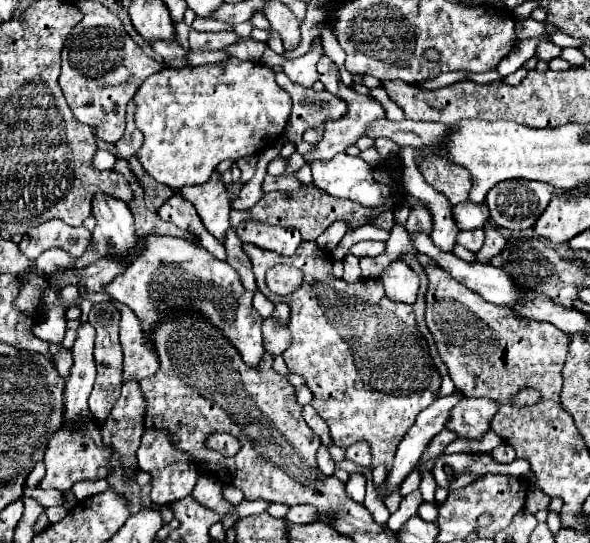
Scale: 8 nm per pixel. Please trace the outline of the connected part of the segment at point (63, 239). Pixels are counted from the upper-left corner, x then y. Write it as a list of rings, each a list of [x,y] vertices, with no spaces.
[[[53,219],[41,223],[39,227],[31,227],[23,241],[19,243],[19,249],[25,253],[27,259],[39,257],[47,249],[65,249],[71,253],[71,259],[77,261],[87,245],[91,243],[91,231],[81,227],[71,227],[60,219]]]

